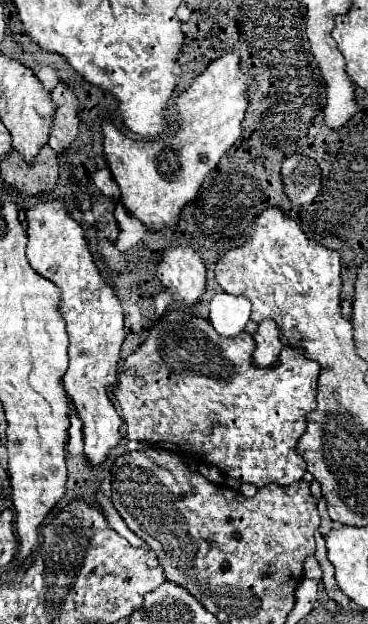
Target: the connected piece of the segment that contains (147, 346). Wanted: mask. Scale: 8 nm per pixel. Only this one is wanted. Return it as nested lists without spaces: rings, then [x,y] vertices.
[[[175,307],[169,309],[163,317],[157,317],[155,323],[149,329],[149,337],[145,339],[143,345],[139,345],[133,355],[129,355],[125,359],[123,365],[123,373],[119,375],[117,387],[115,387],[115,399],[119,401],[121,413],[123,413],[123,423],[125,423],[125,437],[133,439],[133,441],[143,441],[155,449],[167,449],[173,451],[177,455],[181,455],[183,459],[191,459],[191,463],[205,463],[205,465],[215,465],[223,475],[233,477],[241,483],[251,483],[257,487],[263,487],[267,483],[279,483],[279,485],[291,485],[293,481],[299,481],[305,471],[307,471],[307,463],[305,459],[297,453],[297,443],[299,437],[303,435],[303,431],[307,429],[307,415],[315,409],[315,393],[317,393],[317,377],[319,377],[319,363],[307,359],[303,355],[301,347],[283,347],[279,359],[275,365],[271,367],[255,367],[255,359],[253,359],[253,351],[255,351],[255,339],[247,333],[241,331],[235,337],[223,337],[219,335],[209,319],[203,319],[199,315],[195,315],[191,311],[191,307]]]

